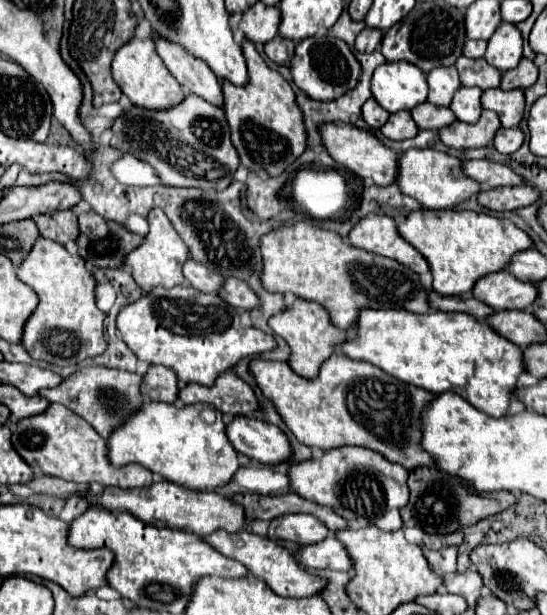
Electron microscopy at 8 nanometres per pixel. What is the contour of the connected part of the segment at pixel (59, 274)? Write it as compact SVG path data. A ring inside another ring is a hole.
M38 238L16 274L24 284L32 286L40 298L40 304L26 322L22 336L22 346L32 358L46 360L52 366L74 366L86 358L100 356L106 350L106 314L96 306L96 280L78 254L72 256L58 242Z

